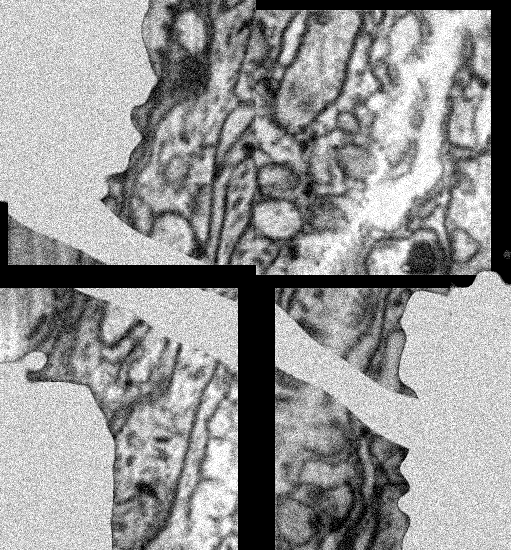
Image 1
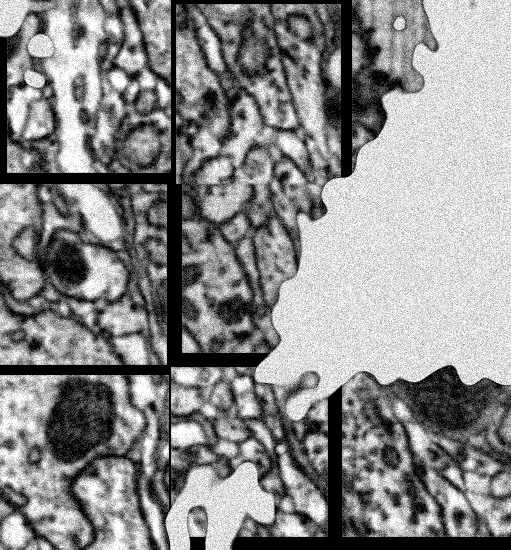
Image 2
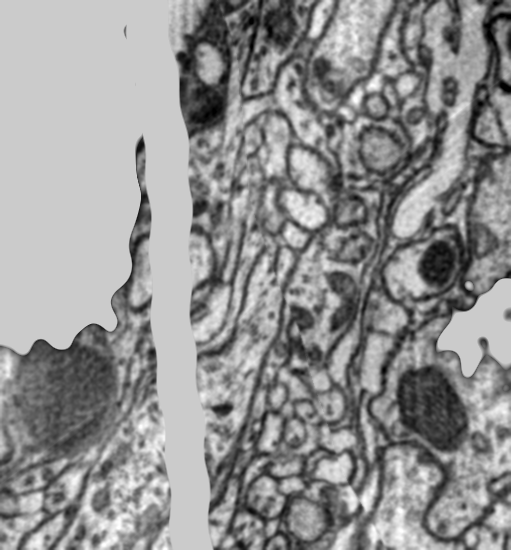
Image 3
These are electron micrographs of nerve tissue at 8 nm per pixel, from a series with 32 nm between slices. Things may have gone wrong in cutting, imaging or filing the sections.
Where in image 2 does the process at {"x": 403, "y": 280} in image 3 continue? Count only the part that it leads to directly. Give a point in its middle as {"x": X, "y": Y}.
{"x": 81, "y": 271}

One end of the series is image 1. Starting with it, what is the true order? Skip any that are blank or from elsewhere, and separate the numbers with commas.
1, 2, 3

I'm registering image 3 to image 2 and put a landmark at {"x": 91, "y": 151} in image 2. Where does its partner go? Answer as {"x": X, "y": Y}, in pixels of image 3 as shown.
{"x": 432, "y": 157}

